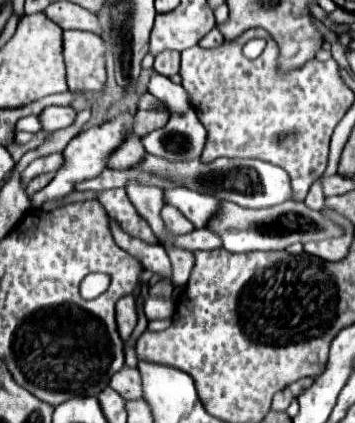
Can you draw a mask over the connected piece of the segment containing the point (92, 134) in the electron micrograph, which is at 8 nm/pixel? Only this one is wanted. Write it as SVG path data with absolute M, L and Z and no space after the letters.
M120 112L116 118L104 122L104 124L98 124L98 126L92 126L84 132L80 132L78 136L74 136L68 146L64 148L64 164L62 168L56 172L54 180L42 188L40 192L36 192L32 196L32 208L42 208L42 204L46 200L56 200L56 198L62 198L70 192L74 192L74 184L82 182L82 180L90 180L90 178L96 178L102 170L108 168L108 158L110 154L114 154L132 132L132 126L134 126L134 114L128 114L128 112Z

